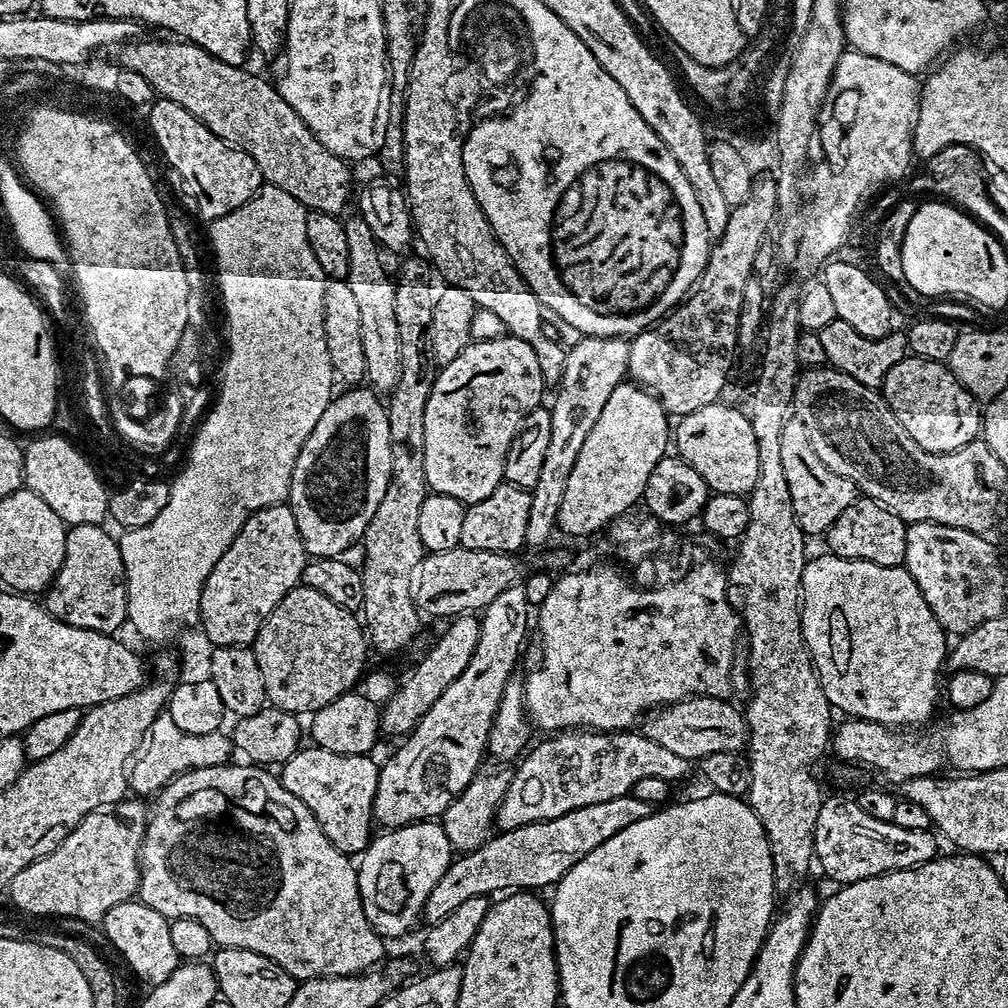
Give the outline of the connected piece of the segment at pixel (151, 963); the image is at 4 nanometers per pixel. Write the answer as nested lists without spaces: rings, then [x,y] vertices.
[[[133,898],[114,906],[104,915],[102,927],[109,942],[124,955],[125,962],[132,967],[133,974],[138,979],[145,980],[148,986],[166,982],[166,978],[170,978],[170,974],[174,974],[174,970],[182,963],[174,950],[173,940],[170,939],[168,917],[140,903],[139,899]]]

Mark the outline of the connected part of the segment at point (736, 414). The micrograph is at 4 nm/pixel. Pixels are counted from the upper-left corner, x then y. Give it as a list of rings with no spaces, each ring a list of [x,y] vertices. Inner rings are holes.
[[[724,402],[706,405],[679,417],[674,424],[674,452],[681,460],[685,460],[698,474],[702,474],[702,482],[713,492],[722,494],[738,494],[747,497],[752,491],[754,482],[758,482],[758,442],[754,442],[754,430],[750,426],[747,415]]]

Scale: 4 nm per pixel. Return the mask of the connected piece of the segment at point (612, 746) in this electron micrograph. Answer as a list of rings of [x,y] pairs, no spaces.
[[[565,730],[549,735],[541,744],[535,744],[515,765],[509,789],[496,812],[494,824],[497,829],[562,818],[562,814],[570,814],[570,810],[582,810],[582,806],[622,798],[629,795],[634,782],[642,782],[642,778],[662,778],[669,782],[684,780],[690,768],[686,758],[666,750],[666,746],[658,742],[650,742],[650,738],[646,738],[640,730]]]

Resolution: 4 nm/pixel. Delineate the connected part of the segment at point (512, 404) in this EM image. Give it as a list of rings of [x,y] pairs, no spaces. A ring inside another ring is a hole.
[[[505,334],[493,340],[473,340],[466,346],[466,350],[458,354],[458,358],[454,358],[454,362],[443,365],[435,373],[430,390],[430,402],[426,402],[426,482],[429,489],[433,493],[441,492],[450,498],[459,500],[465,506],[482,502],[482,498],[494,494],[494,490],[504,480],[506,450],[510,450],[510,442],[514,442],[514,434],[518,434],[526,414],[530,414],[530,410],[541,407],[543,400],[540,399],[543,398],[544,391],[546,391],[546,385],[542,378],[542,370],[538,366],[538,354],[534,354],[530,342],[517,336]]]

